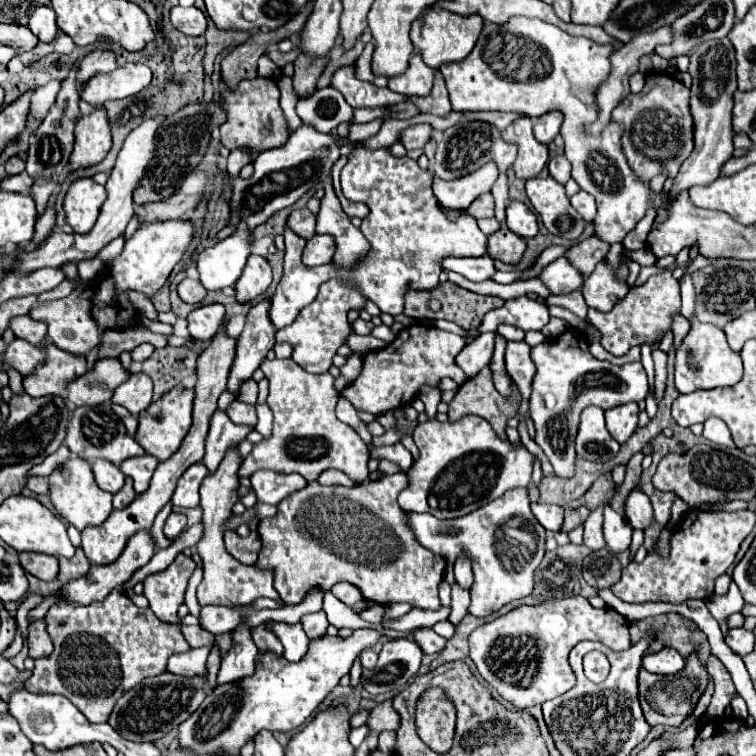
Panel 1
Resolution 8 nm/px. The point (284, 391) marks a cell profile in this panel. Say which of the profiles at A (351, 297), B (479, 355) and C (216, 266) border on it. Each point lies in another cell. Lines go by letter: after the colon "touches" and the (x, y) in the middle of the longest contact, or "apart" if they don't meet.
A: touches (305, 369)
B: apart
C: apart

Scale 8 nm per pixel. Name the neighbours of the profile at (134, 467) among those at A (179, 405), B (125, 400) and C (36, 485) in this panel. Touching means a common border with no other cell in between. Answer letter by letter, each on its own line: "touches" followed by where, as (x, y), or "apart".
A: touches (152, 455)
B: apart
C: apart

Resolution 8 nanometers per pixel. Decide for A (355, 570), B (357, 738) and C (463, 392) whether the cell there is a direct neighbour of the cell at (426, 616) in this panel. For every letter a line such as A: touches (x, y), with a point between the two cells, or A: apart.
A: touches (427, 609)
B: apart
C: apart

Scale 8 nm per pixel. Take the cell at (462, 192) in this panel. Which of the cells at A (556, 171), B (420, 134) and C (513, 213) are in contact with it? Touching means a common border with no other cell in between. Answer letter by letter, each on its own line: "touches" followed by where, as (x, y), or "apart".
A: apart
B: apart
C: apart

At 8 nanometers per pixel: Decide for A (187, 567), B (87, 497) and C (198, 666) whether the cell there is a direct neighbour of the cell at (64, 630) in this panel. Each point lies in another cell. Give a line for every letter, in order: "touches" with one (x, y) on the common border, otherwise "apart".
A: touches (161, 619)
B: apart
C: touches (173, 655)

